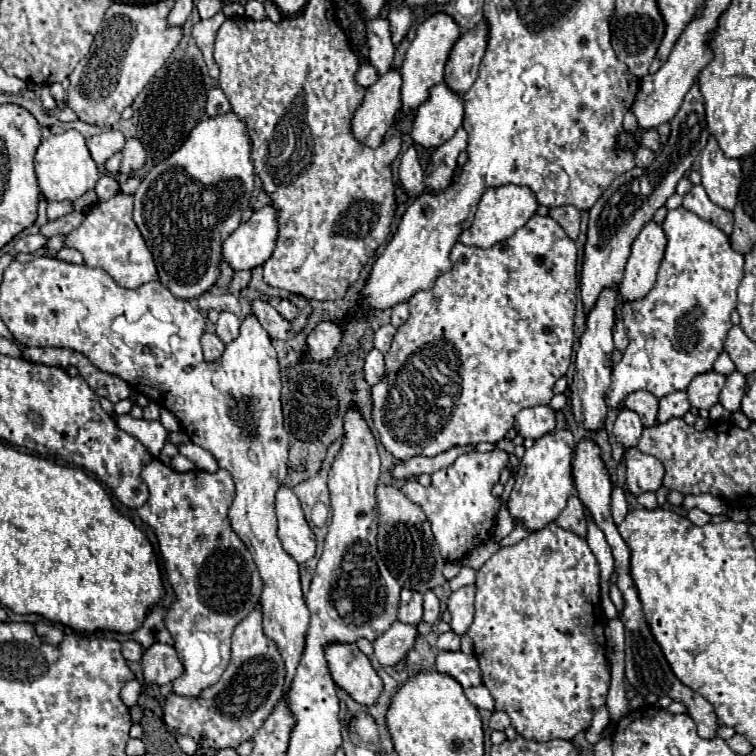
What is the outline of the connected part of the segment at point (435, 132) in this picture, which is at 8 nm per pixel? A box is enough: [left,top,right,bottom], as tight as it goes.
[412,83,464,149]

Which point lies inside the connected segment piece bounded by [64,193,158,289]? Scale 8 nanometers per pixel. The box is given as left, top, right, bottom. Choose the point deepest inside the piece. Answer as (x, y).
(107, 238)

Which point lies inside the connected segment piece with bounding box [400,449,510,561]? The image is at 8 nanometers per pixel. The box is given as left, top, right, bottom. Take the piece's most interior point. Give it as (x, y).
(459, 505)

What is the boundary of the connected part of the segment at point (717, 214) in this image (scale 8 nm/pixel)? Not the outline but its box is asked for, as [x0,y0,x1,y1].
[684,185,734,235]

